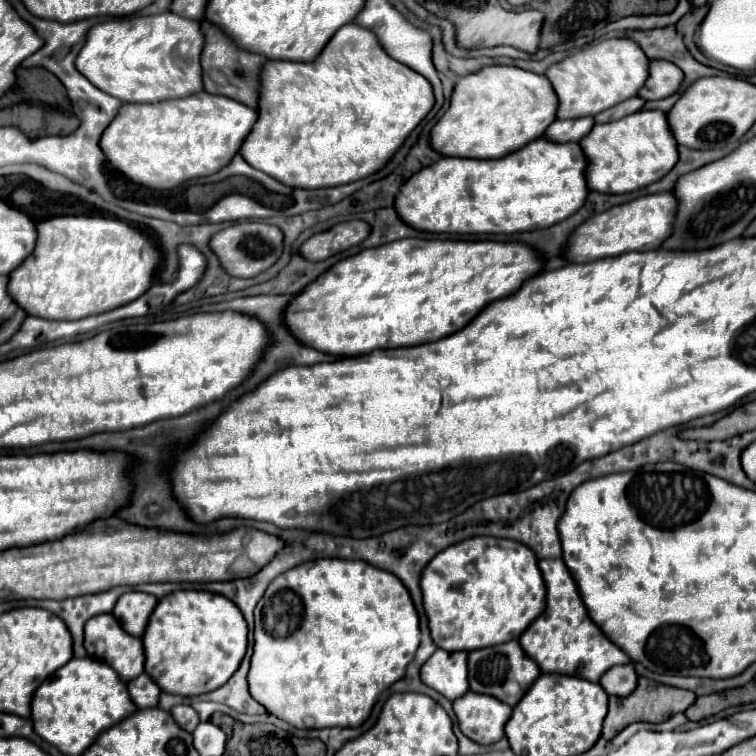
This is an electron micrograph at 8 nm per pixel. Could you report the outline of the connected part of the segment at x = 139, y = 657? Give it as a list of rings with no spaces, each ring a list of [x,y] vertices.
[[[112,614],[94,616],[84,628],[84,648],[90,658],[104,660],[116,668],[120,680],[128,682],[144,672],[142,640],[124,632]]]

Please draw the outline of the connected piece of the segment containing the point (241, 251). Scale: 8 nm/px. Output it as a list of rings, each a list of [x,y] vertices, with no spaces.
[[[240,222],[214,234],[210,240],[210,248],[220,258],[220,264],[230,276],[254,278],[260,272],[268,270],[282,256],[284,234],[278,226],[266,224],[266,222]]]

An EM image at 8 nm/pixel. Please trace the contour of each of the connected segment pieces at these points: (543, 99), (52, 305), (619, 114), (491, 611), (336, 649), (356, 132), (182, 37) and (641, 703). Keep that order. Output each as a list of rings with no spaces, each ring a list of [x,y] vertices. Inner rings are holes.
[[[504,64],[484,66],[456,82],[450,108],[432,128],[432,146],[444,156],[458,158],[506,156],[546,132],[556,120],[556,104],[556,92],[544,74]]]
[[[58,216],[44,220],[36,226],[40,240],[36,252],[28,256],[16,272],[10,274],[8,292],[28,312],[48,320],[78,320],[92,314],[102,314],[120,304],[130,304],[144,292],[148,292],[156,280],[156,272],[162,264],[160,246],[144,232],[128,226],[126,222],[102,216]]]
[[[634,96],[634,98],[628,98],[628,100],[620,102],[620,104],[612,106],[612,108],[608,108],[608,110],[596,114],[594,120],[596,120],[598,124],[602,124],[602,122],[612,122],[612,120],[620,120],[620,118],[624,118],[624,116],[628,116],[628,114],[634,114],[634,112],[642,110],[642,106],[644,106],[644,98]]]
[[[476,536],[448,546],[422,572],[432,640],[446,652],[472,652],[516,640],[546,608],[546,584],[534,552],[516,542]]]
[[[320,558],[312,562],[304,562],[286,574],[278,576],[266,590],[264,598],[256,606],[256,628],[254,628],[254,654],[252,654],[252,666],[248,672],[248,684],[252,696],[260,700],[260,704],[266,706],[268,712],[276,714],[278,718],[286,720],[288,724],[296,728],[326,728],[326,726],[344,726],[344,728],[356,728],[360,726],[372,712],[374,704],[378,702],[378,696],[390,688],[394,682],[398,682],[408,664],[414,660],[416,648],[420,644],[420,632],[418,632],[418,612],[414,608],[412,596],[404,584],[396,576],[392,576],[386,570],[374,568],[364,560],[338,560],[338,558]]]
[[[346,24],[312,62],[268,60],[264,64],[258,122],[244,140],[240,154],[256,170],[266,172],[290,188],[350,184],[384,168],[432,106],[432,84],[424,76],[390,58],[368,28]]]
[[[174,12],[156,16],[128,16],[96,24],[76,58],[76,68],[102,92],[122,102],[162,102],[202,90],[200,54],[204,34],[200,22]]]
[[[640,678],[638,680],[638,688],[630,696],[626,696],[626,698],[610,696],[610,710],[608,710],[608,716],[604,720],[602,736],[606,740],[612,740],[620,730],[624,730],[632,722],[664,722],[672,714],[684,712],[694,702],[696,702],[696,694],[694,692],[672,688],[672,686],[666,686],[666,684],[658,684],[658,682],[648,680],[648,678]]]

